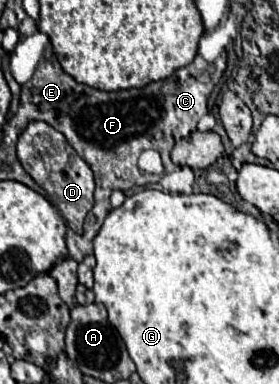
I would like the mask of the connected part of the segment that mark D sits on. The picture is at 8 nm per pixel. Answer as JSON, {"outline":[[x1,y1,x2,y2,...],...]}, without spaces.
{"outline":[[43,121,29,123,27,129,19,135,17,157,23,165,23,169,35,179,35,183,47,191,51,203,61,211,61,215,69,223,69,227,73,231,81,233,83,219,93,207,95,181,93,181,93,171,67,143,63,133,59,133,57,129,53,129,51,125,43,123]]}

